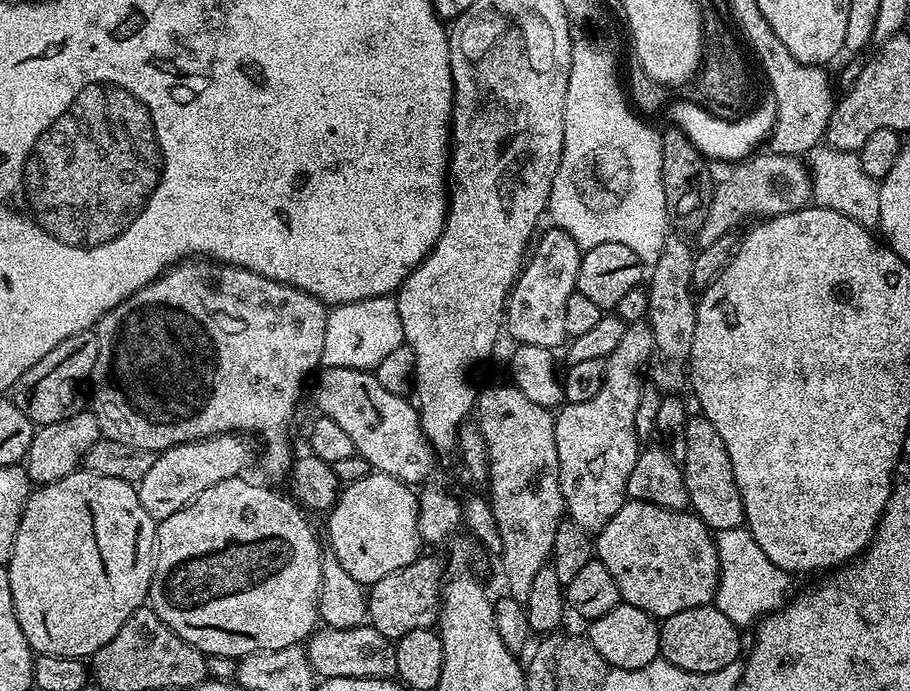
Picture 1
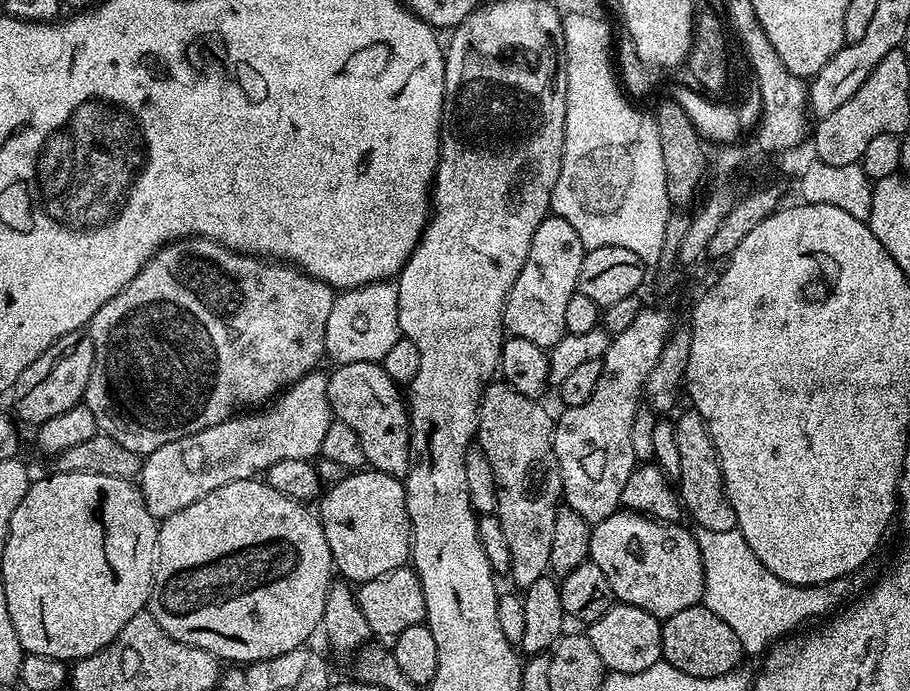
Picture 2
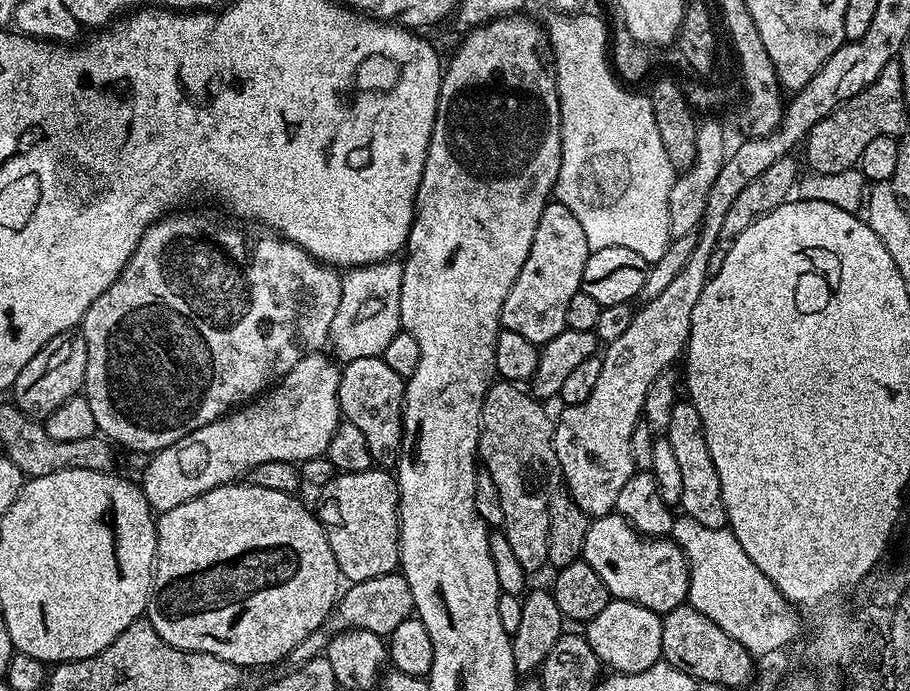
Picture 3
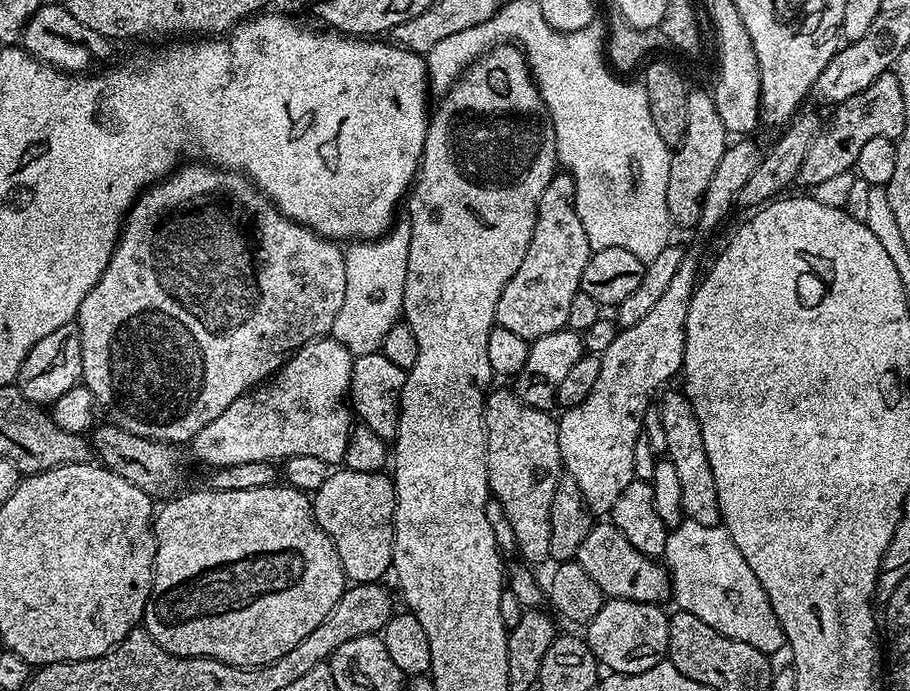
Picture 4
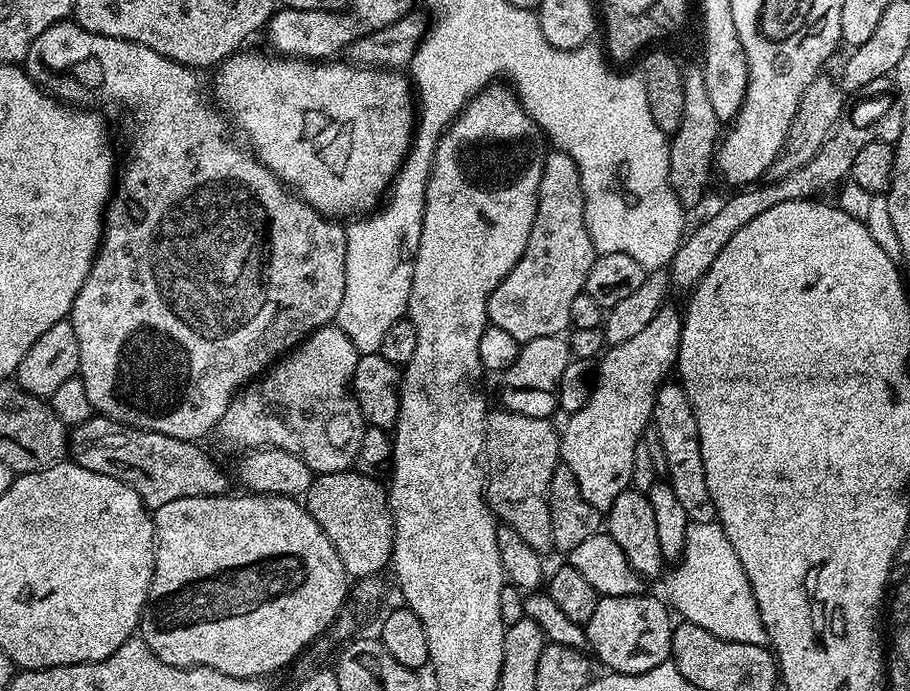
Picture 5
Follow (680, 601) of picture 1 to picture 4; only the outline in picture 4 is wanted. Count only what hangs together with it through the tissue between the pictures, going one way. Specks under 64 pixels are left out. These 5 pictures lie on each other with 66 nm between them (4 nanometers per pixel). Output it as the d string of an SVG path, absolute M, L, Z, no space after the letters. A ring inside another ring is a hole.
M610 522L593 523L590 534L586 534L582 546L578 546L575 561L598 582L605 597L613 600L633 600L647 604L660 604L670 596L668 569L659 559L642 554L626 542L626 538Z

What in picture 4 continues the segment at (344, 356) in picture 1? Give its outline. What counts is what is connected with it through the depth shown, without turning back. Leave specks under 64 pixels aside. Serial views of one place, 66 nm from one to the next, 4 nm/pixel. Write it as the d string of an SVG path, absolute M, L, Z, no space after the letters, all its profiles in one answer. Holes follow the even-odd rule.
M397 223L376 240L362 240L347 245L346 298L342 298L342 310L334 318L331 339L337 340L354 358L362 354L379 352L382 338L400 319L404 310L406 290L406 262L410 254L411 227Z

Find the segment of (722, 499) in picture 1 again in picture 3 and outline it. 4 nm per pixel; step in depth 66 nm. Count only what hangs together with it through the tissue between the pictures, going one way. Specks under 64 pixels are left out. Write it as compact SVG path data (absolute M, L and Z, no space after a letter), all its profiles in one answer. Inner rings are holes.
M684 398L673 406L666 435L670 447L674 450L678 470L682 474L682 498L679 507L683 515L694 518L694 522L702 522L702 526L727 528L728 515L726 506L722 502L722 482L718 482L718 470L714 470L714 458L710 458L710 446L706 446L702 418L698 418L698 410L692 405L691 400Z

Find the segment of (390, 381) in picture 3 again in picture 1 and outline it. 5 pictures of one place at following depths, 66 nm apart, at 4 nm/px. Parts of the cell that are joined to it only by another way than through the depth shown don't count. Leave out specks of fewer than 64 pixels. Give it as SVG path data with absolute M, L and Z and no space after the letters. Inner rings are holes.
M325 367L315 380L316 389L312 392L313 398L316 399L315 411L321 416L331 418L348 435L350 442L354 442L356 455L368 463L369 469L390 474L390 478L398 478L409 486L423 485L431 477L428 475L435 470L438 456L424 437L419 411L408 396L390 394L390 390L383 388L382 382L378 382L375 371L372 370L363 372L357 368Z

